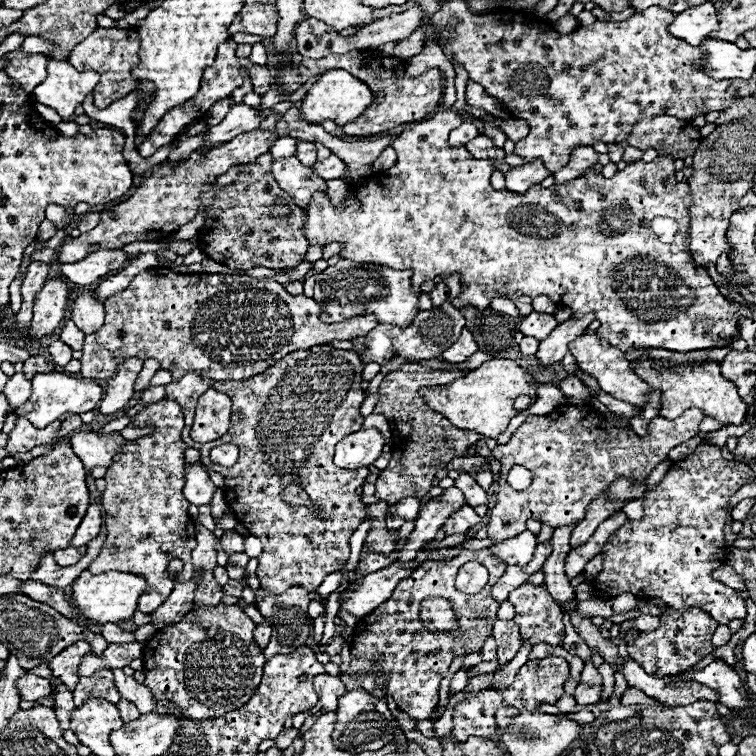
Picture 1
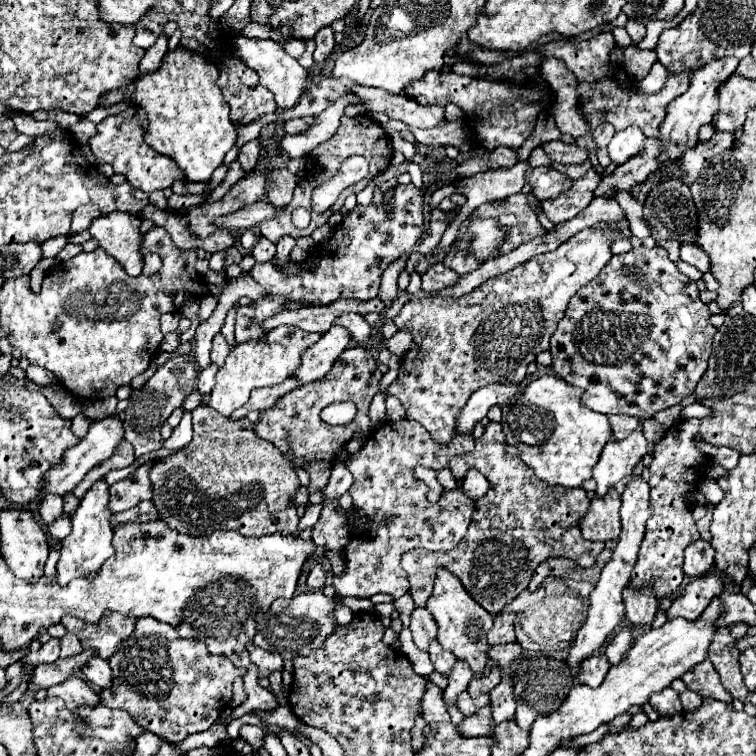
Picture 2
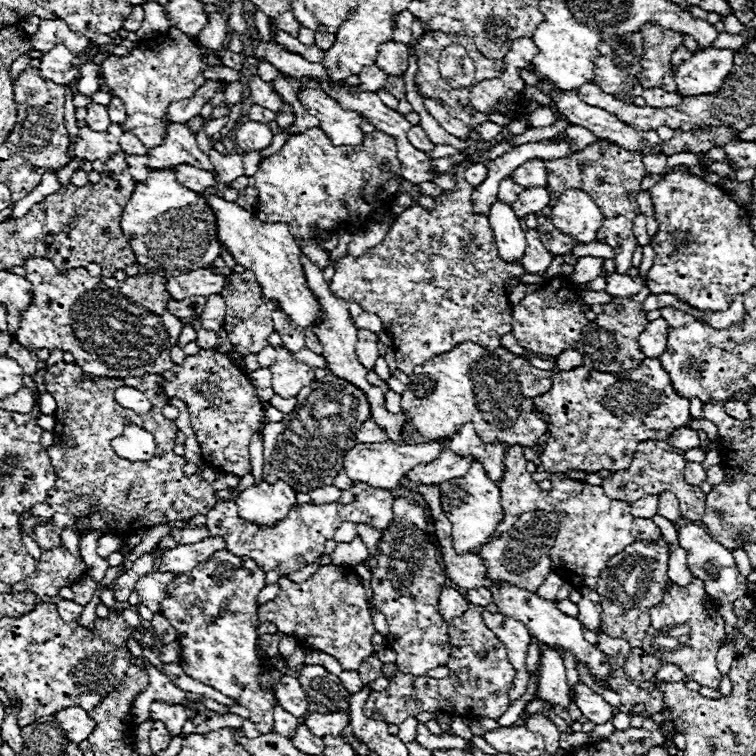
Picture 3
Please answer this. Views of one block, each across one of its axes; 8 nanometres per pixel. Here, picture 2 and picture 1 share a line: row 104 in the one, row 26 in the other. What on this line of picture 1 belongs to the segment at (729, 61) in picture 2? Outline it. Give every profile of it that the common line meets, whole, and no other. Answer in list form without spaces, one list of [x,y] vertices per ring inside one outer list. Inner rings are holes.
[[[704,2],[700,6],[676,14],[674,22],[668,26],[668,32],[692,46],[698,46],[700,40],[708,38],[710,32],[714,32],[716,28],[718,28],[716,8],[712,2]]]

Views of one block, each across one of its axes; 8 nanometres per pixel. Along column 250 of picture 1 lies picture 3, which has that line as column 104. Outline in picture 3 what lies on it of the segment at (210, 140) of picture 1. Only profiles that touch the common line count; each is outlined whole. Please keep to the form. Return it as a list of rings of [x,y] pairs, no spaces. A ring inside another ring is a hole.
[[[90,102],[86,106],[86,124],[90,128],[96,128],[96,132],[104,132],[110,126],[110,118],[108,118],[108,110],[96,102]]]

